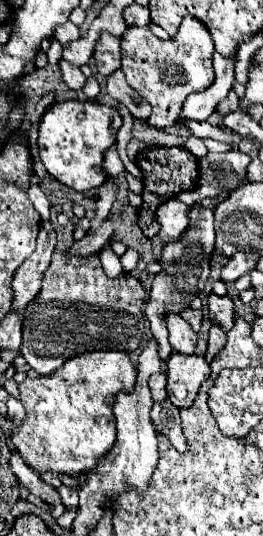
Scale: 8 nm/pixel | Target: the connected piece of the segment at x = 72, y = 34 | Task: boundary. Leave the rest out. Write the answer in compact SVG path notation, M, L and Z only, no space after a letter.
M68 21L65 24L58 25L54 31L53 37L56 38L62 45L79 38L80 30L72 22Z

